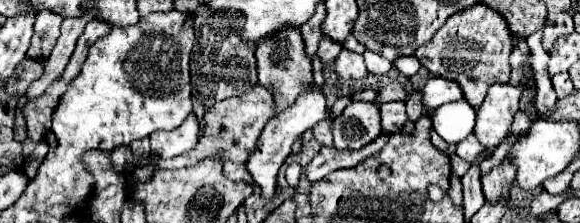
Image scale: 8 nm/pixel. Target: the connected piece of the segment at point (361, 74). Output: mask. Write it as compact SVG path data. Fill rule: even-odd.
M342 49L340 55L334 61L334 71L340 79L364 79L368 75L364 57L360 53L352 53L348 49Z

